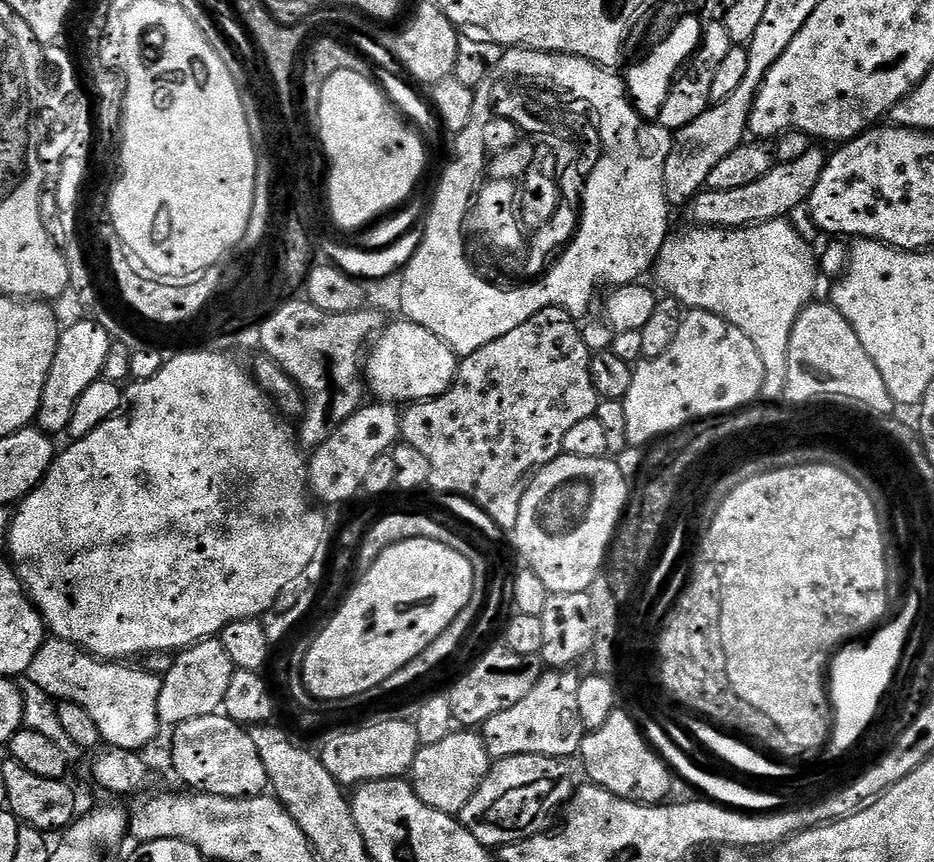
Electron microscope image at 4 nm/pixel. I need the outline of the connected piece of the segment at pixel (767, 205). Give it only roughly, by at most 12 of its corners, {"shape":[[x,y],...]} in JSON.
{"shape":[[823,147],[777,163],[742,190],[701,190],[691,223],[744,228],[787,217],[812,195]]}

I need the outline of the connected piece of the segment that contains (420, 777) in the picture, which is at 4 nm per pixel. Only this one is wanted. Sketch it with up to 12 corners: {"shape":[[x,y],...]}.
{"shape":[[454,730],[422,746],[410,783],[457,815],[492,765],[483,737]]}

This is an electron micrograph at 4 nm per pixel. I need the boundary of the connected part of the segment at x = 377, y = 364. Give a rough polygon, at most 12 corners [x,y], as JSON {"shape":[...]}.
{"shape":[[403,318],[367,353],[367,391],[407,406],[456,381],[456,353]]}

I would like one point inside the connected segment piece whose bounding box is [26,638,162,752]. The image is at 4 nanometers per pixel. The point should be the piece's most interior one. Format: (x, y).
(123, 702)

